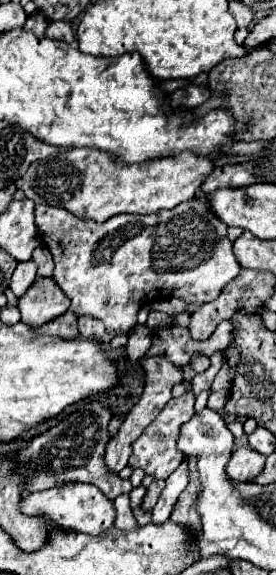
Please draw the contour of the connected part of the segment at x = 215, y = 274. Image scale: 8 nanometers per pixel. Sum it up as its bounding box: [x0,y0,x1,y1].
[36,197,242,337]

